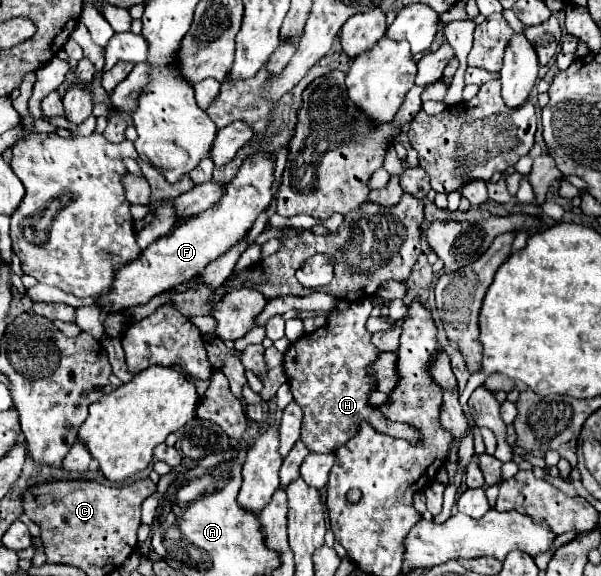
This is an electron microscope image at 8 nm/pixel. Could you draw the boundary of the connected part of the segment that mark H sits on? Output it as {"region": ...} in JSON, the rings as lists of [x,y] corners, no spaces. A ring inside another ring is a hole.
{"region":[[[354,301],[348,309],[338,311],[334,315],[328,315],[328,321],[324,327],[316,329],[314,333],[302,335],[298,341],[290,343],[288,351],[284,353],[284,373],[288,377],[290,391],[294,395],[294,403],[300,405],[304,419],[302,419],[302,437],[300,441],[312,451],[312,453],[332,453],[340,445],[344,445],[350,437],[354,437],[362,423],[372,425],[378,433],[394,435],[402,439],[414,439],[414,431],[402,423],[390,423],[378,407],[370,405],[370,393],[376,391],[374,373],[368,369],[380,355],[380,349],[376,349],[370,341],[372,333],[366,329],[366,319],[370,317],[372,303],[366,301]]]}

